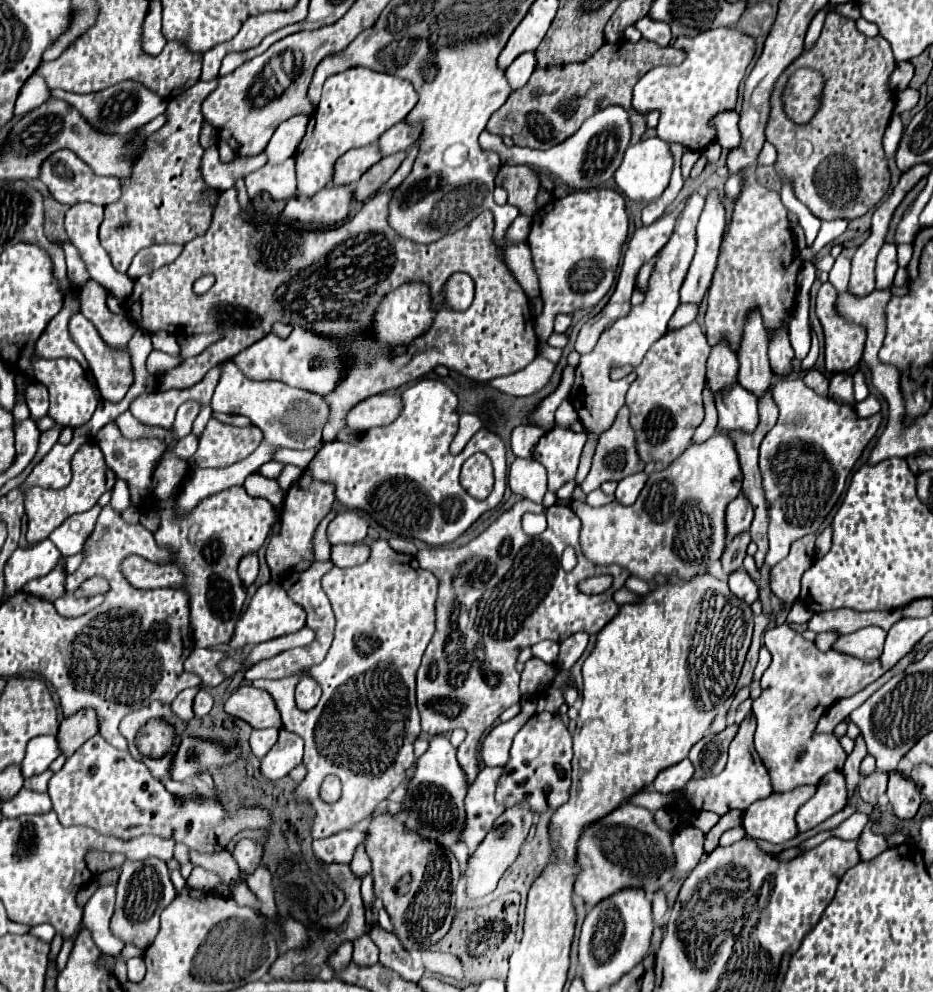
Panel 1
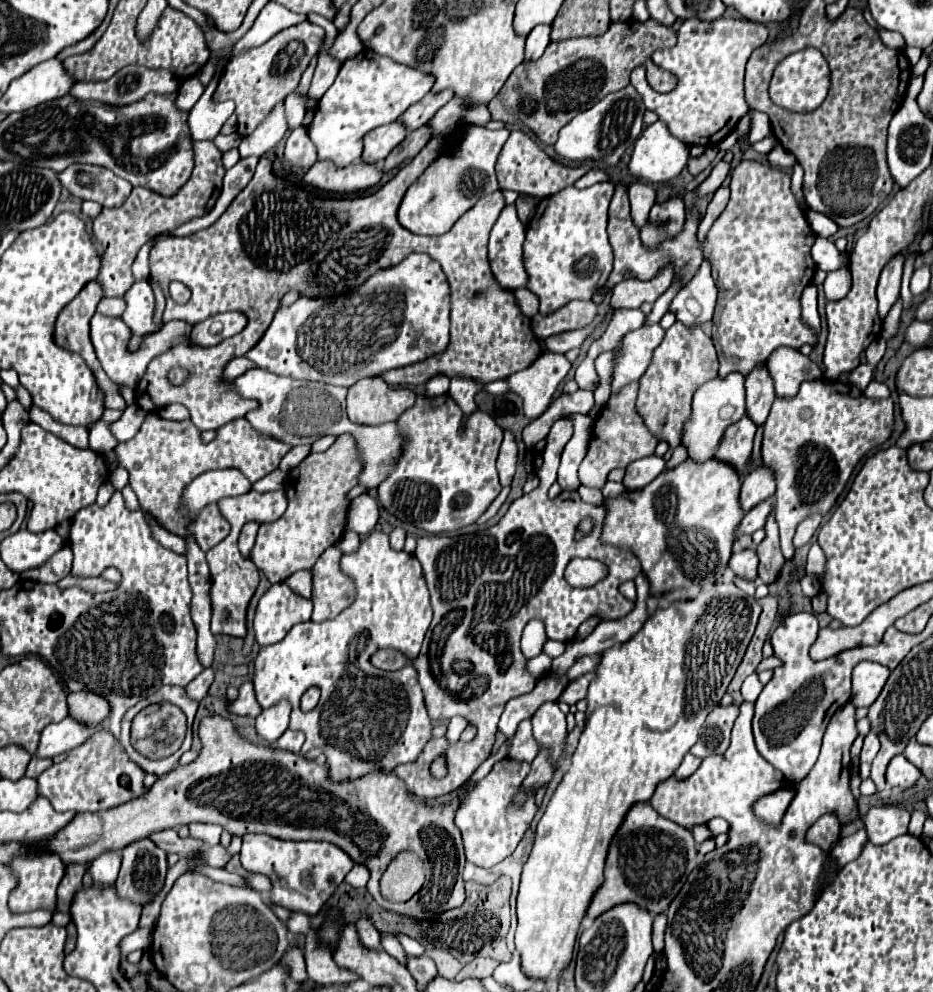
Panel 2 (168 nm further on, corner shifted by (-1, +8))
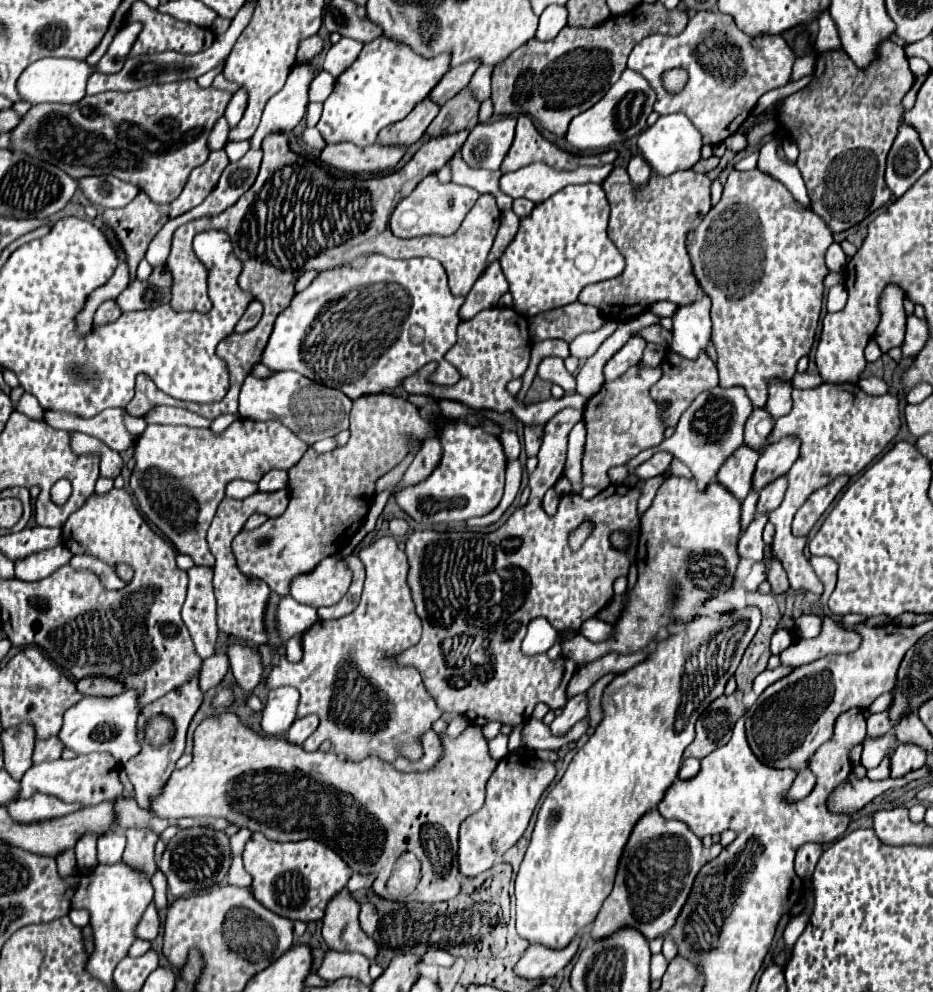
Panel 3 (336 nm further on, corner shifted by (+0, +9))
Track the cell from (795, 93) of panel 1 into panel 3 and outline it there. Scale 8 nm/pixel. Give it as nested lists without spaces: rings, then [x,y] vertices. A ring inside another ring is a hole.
[[[699,11],[689,19],[681,35],[649,35],[637,43],[629,55],[627,67],[643,75],[649,85],[653,85],[653,91],[657,93],[653,109],[659,115],[687,115],[703,135],[703,143],[717,145],[743,125],[765,91],[789,83],[795,59],[793,49],[787,47],[781,35],[759,35],[751,39],[737,29],[731,15],[723,15],[719,11]],[[671,67],[681,67],[689,73],[685,89],[677,95],[667,93],[661,83],[661,73]]]

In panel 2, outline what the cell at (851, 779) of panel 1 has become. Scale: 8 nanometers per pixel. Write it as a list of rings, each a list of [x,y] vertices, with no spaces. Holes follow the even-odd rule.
[[[832,814],[822,816],[810,830],[808,830],[808,840],[818,844],[824,852],[830,852],[834,848],[834,844],[838,842],[838,834],[840,834],[840,826],[838,826],[838,818]]]

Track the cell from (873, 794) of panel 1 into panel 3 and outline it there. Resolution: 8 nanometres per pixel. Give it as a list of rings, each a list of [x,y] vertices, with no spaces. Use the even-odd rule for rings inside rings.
[[[887,733],[887,735],[881,737],[881,739],[869,739],[869,737],[867,737],[867,739],[863,741],[863,755],[861,755],[863,767],[865,767],[865,769],[875,767],[875,763],[881,761],[883,751],[885,751],[887,747],[891,747],[893,741],[895,741],[893,733]]]

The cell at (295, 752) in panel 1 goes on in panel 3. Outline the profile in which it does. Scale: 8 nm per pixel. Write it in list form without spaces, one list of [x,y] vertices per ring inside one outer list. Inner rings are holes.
[[[303,717],[303,719],[297,719],[293,721],[293,725],[289,727],[285,739],[289,743],[295,743],[295,745],[303,745],[303,741],[317,729],[317,717]]]

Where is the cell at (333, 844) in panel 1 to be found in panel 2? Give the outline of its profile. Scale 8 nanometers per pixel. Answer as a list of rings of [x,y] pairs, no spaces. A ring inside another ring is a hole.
[[[246,834],[240,850],[240,862],[244,870],[258,872],[270,878],[270,904],[282,906],[292,912],[302,912],[308,916],[318,914],[328,898],[342,884],[344,876],[352,870],[354,862],[338,846],[330,842],[290,842],[278,840],[266,834]]]

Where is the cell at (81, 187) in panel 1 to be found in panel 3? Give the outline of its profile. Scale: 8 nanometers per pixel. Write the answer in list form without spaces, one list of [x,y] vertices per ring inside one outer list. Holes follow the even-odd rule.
[[[113,175],[103,177],[81,177],[77,179],[81,193],[93,203],[101,205],[103,209],[111,207],[125,207],[133,197],[139,193],[139,189],[131,183],[125,183]]]

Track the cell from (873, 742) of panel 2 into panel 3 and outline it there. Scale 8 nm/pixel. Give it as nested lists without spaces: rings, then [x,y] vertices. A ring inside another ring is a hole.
[[[873,713],[867,717],[867,737],[883,737],[885,733],[891,731],[889,717],[887,713]]]

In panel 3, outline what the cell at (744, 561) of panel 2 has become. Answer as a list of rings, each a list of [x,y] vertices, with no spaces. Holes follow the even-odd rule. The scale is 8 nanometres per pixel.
[[[757,513],[755,519],[753,519],[753,523],[741,535],[739,549],[737,549],[737,553],[739,553],[741,559],[751,559],[751,561],[761,561],[763,559],[765,543],[761,539],[761,533],[763,533],[765,523],[767,523],[767,515],[765,513]]]

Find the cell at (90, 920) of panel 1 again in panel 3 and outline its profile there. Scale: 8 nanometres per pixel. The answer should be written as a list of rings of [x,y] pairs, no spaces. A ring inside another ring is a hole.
[[[121,831],[105,833],[105,837],[97,839],[97,859],[101,865],[115,865],[121,861],[125,849],[125,835]]]

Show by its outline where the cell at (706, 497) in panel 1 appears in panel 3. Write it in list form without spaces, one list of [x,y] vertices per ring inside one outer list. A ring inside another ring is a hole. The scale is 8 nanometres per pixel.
[[[669,477],[657,489],[651,507],[641,515],[636,567],[639,579],[627,597],[627,605],[615,623],[615,635],[609,641],[593,643],[579,639],[579,633],[561,641],[563,657],[571,659],[577,669],[601,659],[607,653],[635,653],[651,643],[659,629],[673,619],[689,621],[695,607],[705,599],[731,587],[737,557],[737,541],[741,535],[741,501],[723,485],[711,481],[703,491],[693,479]]]

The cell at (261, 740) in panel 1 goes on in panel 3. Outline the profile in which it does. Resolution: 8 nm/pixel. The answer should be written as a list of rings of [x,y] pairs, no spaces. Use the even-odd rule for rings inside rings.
[[[293,687],[273,689],[263,709],[261,729],[267,735],[283,735],[289,729],[289,725],[295,721],[297,701],[299,701],[299,693]]]

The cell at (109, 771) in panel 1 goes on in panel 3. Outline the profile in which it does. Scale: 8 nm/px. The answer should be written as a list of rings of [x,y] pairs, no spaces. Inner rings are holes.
[[[89,753],[89,755],[77,755],[71,761],[57,759],[51,763],[33,765],[21,779],[21,799],[31,797],[33,793],[47,793],[67,803],[93,807],[101,801],[111,801],[123,793],[119,771],[121,763],[117,763],[111,753]]]

